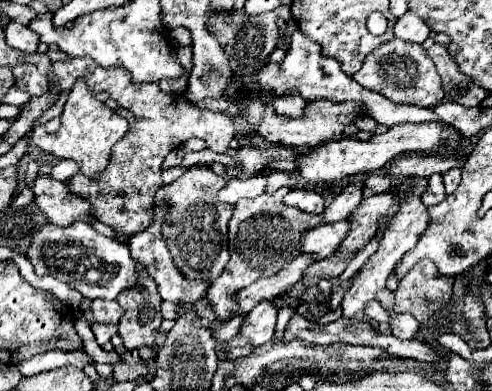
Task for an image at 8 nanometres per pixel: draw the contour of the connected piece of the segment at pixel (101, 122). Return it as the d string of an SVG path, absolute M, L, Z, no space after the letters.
M77 79L67 95L67 103L61 113L59 131L47 133L45 125L35 125L31 131L31 143L47 153L53 153L59 159L75 159L83 175L97 177L107 167L113 145L123 139L127 129L129 129L127 121L121 115L117 115L113 109L109 109L105 103L95 99L95 95L87 89L85 79Z

